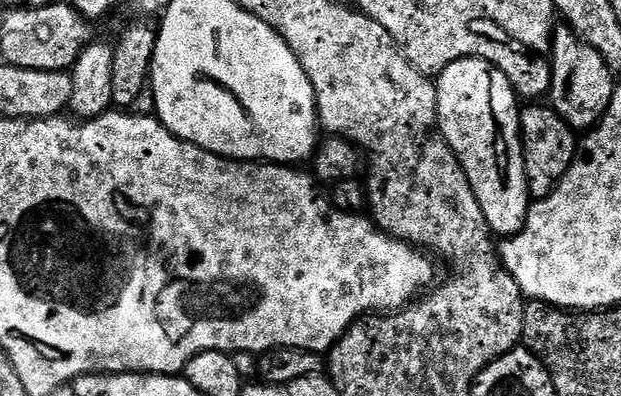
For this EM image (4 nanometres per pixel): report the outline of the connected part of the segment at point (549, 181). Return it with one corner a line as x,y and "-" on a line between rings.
528,103
520,111
520,140
524,142
524,170
528,180
528,196
549,197
556,185
570,171
578,152
578,137
555,109
544,103

